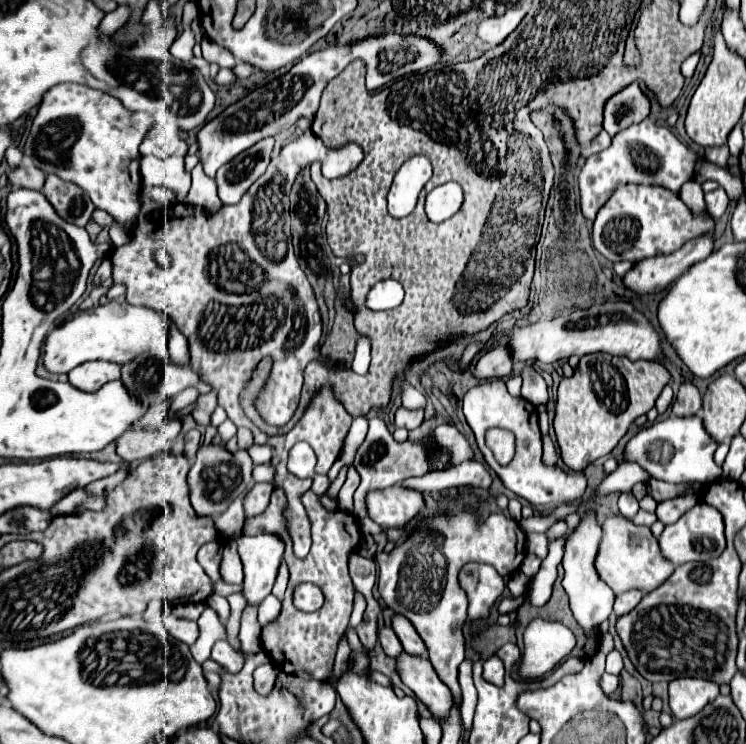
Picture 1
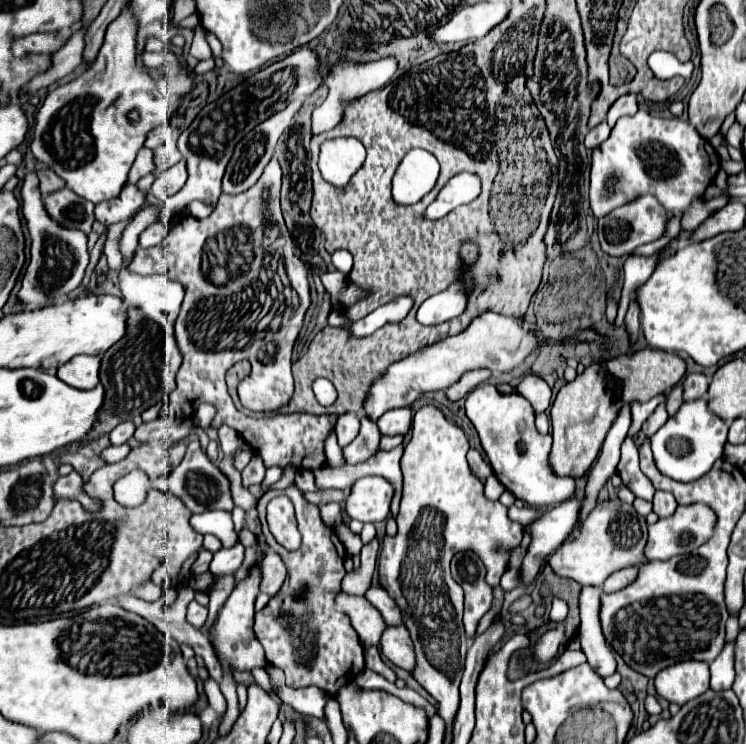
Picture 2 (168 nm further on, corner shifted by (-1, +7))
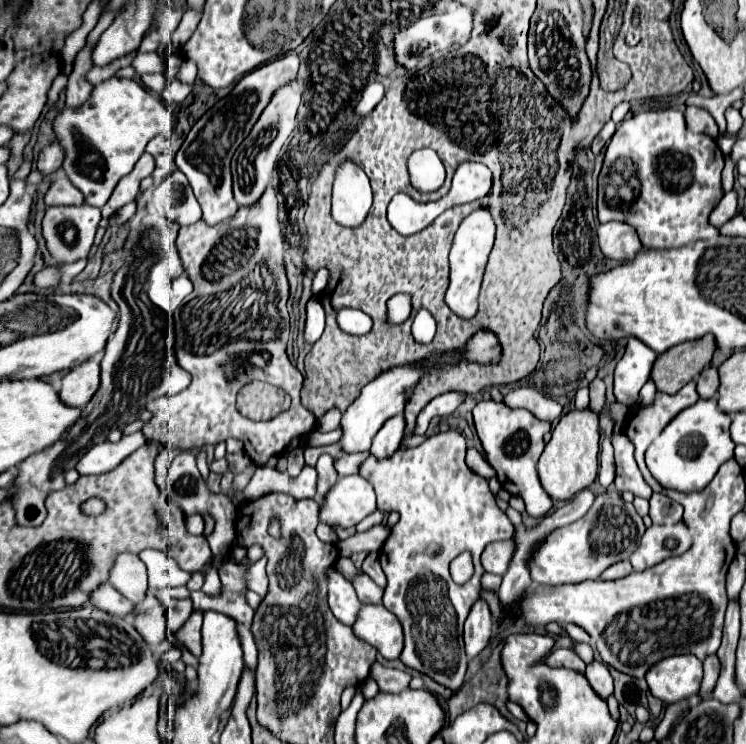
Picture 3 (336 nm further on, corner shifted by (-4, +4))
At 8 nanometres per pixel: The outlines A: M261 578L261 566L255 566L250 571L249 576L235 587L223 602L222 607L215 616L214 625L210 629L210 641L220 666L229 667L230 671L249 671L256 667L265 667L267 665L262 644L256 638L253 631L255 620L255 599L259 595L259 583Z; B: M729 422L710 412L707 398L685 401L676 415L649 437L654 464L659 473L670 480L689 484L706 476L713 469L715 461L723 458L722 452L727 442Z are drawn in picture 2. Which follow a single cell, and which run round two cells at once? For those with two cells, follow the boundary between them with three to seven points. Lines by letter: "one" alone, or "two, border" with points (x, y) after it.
A: one
B: one

